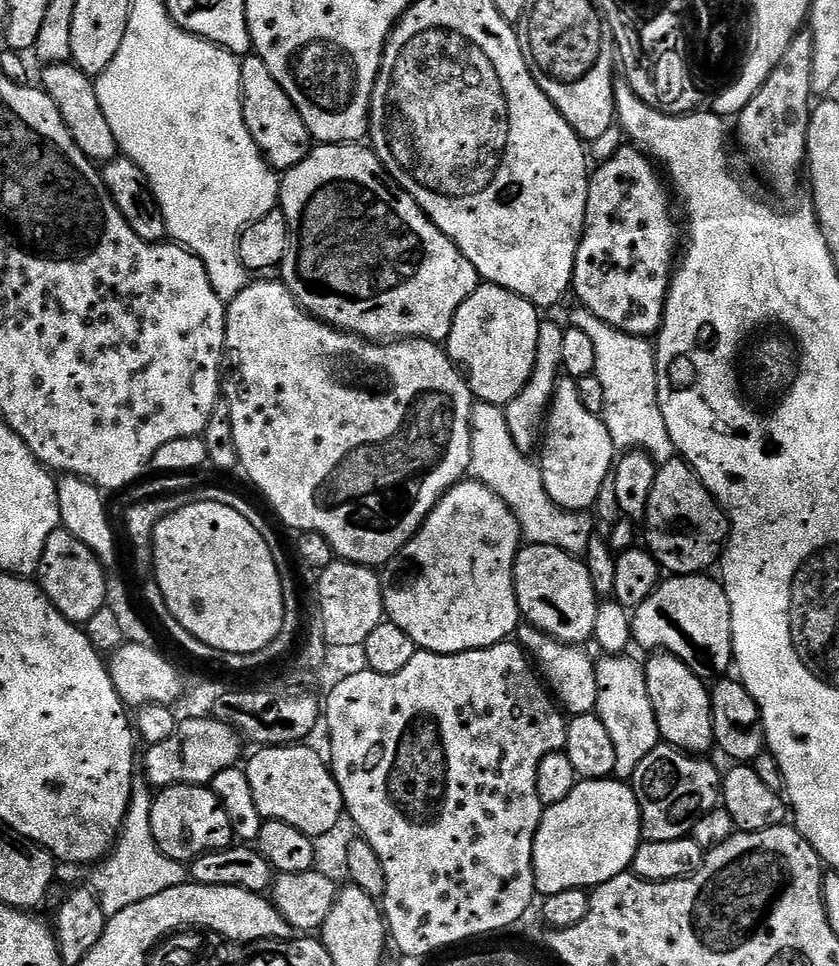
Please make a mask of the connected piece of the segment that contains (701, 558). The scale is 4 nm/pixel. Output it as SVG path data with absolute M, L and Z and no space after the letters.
M673 458L657 467L648 509L642 521L642 536L648 539L647 547L661 569L682 576L703 573L721 559L729 531L724 509L685 460Z

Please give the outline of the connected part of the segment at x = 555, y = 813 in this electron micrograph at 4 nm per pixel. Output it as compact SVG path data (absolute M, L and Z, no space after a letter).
M615 778L580 780L574 790L570 790L570 794L562 798L562 802L547 805L544 816L540 819L532 851L532 869L537 893L545 897L575 888L591 890L599 884L610 882L610 878L625 875L632 867L632 859L640 843L640 807L631 783Z

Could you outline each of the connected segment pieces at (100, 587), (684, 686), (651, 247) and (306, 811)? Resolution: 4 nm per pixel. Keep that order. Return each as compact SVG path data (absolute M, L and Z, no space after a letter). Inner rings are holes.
M61 526L54 534L50 534L50 538L46 542L46 550L42 554L38 569L38 583L40 589L44 591L44 597L67 620L71 620L77 626L83 626L90 618L94 618L94 614L98 614L98 610L102 610L109 603L108 580L104 577L104 572L106 572L105 565L101 564L99 558L92 553L90 546L78 542L78 538L74 538L74 534L70 534Z
M656 650L649 656L652 657L643 661L646 690L650 690L650 702L654 702L654 718L658 718L661 741L689 754L713 751L716 739L709 685L699 680L694 670L674 654Z
M635 146L619 148L588 181L584 233L571 291L580 299L579 307L631 336L655 337L664 321L668 288L682 244L682 228L676 225L668 196L657 165Z
M307 743L260 746L246 760L254 806L265 820L286 822L294 830L313 838L328 836L345 819L344 799L338 782L332 776L329 761L324 760Z

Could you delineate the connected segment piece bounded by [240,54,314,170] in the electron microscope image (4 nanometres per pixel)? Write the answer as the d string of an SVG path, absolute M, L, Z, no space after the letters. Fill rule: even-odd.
M255 54L243 57L240 65L240 91L244 97L244 121L254 142L264 154L264 159L276 170L287 170L298 166L307 158L314 141L302 114L290 102L286 90L278 86L274 74L266 70L266 62Z

